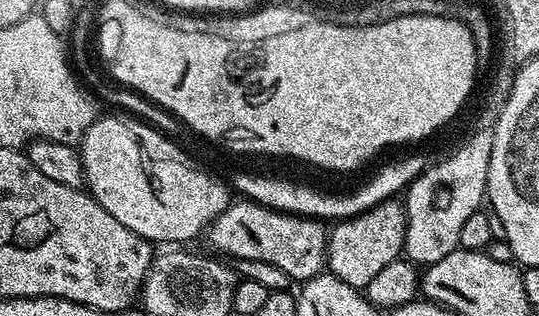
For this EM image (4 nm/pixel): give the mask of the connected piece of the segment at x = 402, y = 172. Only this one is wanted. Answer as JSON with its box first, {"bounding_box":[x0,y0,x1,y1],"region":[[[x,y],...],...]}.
{"bounding_box":[231,155,428,222],"region":[[[422,155],[406,156],[380,167],[368,182],[350,194],[334,194],[332,192],[326,194],[300,182],[272,176],[260,176],[248,172],[240,172],[234,175],[231,185],[236,192],[237,190],[240,192],[238,194],[241,197],[253,200],[253,202],[258,204],[268,205],[268,207],[276,209],[278,212],[292,213],[296,216],[308,216],[324,222],[339,222],[360,215],[386,200],[397,197],[427,167],[428,160],[425,160]]]}

